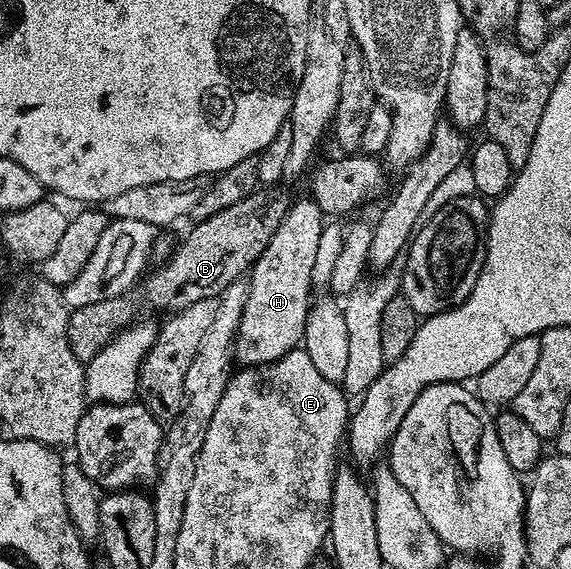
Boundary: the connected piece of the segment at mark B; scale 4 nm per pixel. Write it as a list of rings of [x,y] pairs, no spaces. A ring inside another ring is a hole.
[[[256,193],[237,201],[237,205],[229,205],[221,209],[216,215],[210,215],[207,219],[198,220],[195,228],[179,243],[179,248],[167,259],[164,267],[159,267],[147,279],[147,299],[155,307],[167,311],[163,313],[174,313],[194,305],[202,299],[215,299],[233,281],[246,276],[251,266],[261,257],[261,253],[269,245],[273,233],[279,228],[283,214],[289,206],[288,200],[270,199],[267,195]]]

